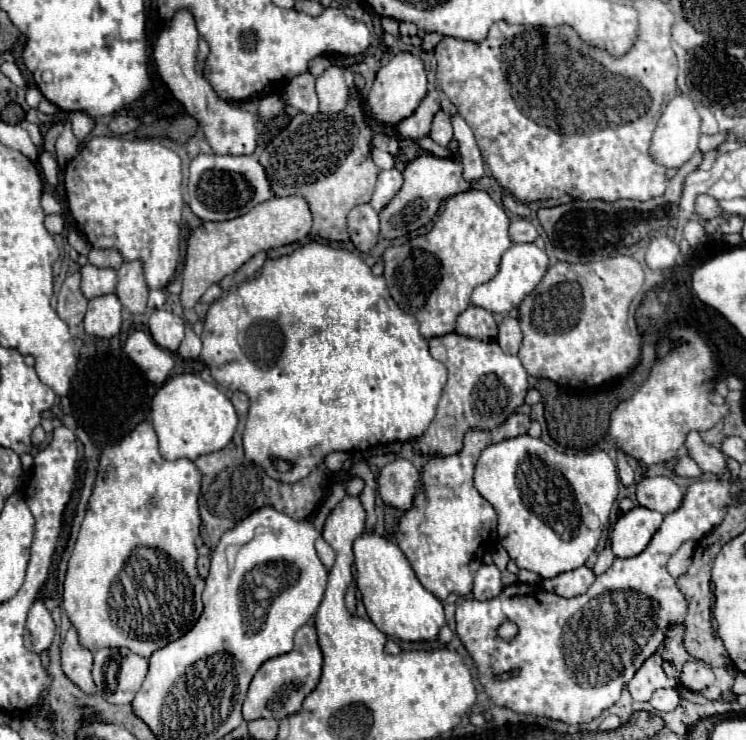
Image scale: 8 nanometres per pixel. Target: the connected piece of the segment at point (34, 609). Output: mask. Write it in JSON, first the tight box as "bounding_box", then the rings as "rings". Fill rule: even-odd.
{"bounding_box":[27,602,55,654],"rings":[[[35,602],[31,606],[29,616],[27,616],[27,630],[31,636],[33,652],[41,654],[43,650],[47,650],[51,646],[51,640],[55,634],[55,624],[53,624],[53,618],[43,602]]]}

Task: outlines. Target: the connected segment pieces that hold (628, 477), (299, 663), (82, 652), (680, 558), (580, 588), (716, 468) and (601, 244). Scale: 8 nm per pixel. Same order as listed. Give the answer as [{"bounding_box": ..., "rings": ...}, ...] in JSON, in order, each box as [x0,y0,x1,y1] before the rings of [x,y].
[{"bounding_box":[617,450,633,486],"rings":[[[617,450],[617,472],[619,472],[619,478],[625,486],[631,486],[633,484],[633,468],[627,464],[625,460],[625,454],[621,450]]]},{"bounding_box":[243,624,323,720],"rings":[[[305,624],[297,630],[295,646],[291,652],[263,662],[261,668],[255,672],[243,702],[243,718],[245,720],[255,720],[255,718],[281,720],[283,716],[299,712],[305,696],[313,692],[313,688],[321,678],[321,666],[323,666],[323,656],[317,644],[317,630]]]},{"bounding_box":[61,628,95,694],"rings":[[[69,628],[61,646],[61,668],[65,676],[85,694],[95,694],[91,666],[93,666],[93,654],[79,644],[75,628]]]},{"bounding_box":[667,540,693,578],"rings":[[[687,540],[681,544],[681,548],[669,558],[667,562],[667,570],[673,578],[679,578],[683,572],[687,572],[687,568],[691,566],[691,556],[693,556],[693,540]]]},{"bounding_box":[545,566,595,598],"rings":[[[581,566],[581,568],[575,568],[571,572],[563,572],[559,574],[557,578],[551,578],[551,580],[545,580],[545,590],[549,592],[555,592],[559,596],[565,596],[565,598],[571,598],[571,596],[581,596],[587,592],[587,588],[595,582],[595,574],[591,568],[587,566]]]},{"bounding_box":[685,432,729,476],"rings":[[[689,432],[685,446],[689,450],[689,456],[701,466],[703,472],[717,474],[717,476],[723,476],[723,474],[729,472],[729,468],[727,468],[727,456],[719,448],[705,444],[701,440],[699,432]]]},{"bounding_box":[539,150,703,260],"rings":[[[697,150],[695,156],[683,164],[667,184],[667,192],[661,198],[651,198],[645,202],[635,202],[635,200],[619,200],[619,202],[603,202],[603,200],[573,200],[563,206],[555,208],[545,208],[539,210],[539,220],[543,230],[547,232],[551,244],[573,258],[591,258],[591,260],[601,260],[605,256],[613,256],[615,252],[629,248],[637,242],[641,242],[649,232],[659,230],[659,226],[667,226],[673,218],[677,218],[677,208],[679,200],[683,194],[683,182],[687,174],[691,174],[703,160],[703,152]]]}]

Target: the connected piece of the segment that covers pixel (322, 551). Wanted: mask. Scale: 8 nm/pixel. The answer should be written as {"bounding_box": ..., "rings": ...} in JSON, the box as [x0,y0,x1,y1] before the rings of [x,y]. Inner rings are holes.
{"bounding_box":[315,538,335,570],"rings":[[[319,538],[315,546],[317,546],[317,554],[319,554],[323,566],[329,570],[329,568],[333,566],[333,562],[335,562],[335,550],[333,550],[333,548],[323,540],[323,538]]]}

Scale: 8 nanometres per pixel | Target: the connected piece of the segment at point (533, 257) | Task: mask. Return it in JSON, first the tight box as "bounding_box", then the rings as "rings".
{"bounding_box":[471,244,549,312],"rings":[[[513,244],[505,254],[503,254],[503,260],[501,260],[501,270],[495,278],[491,278],[489,282],[485,284],[479,284],[475,290],[473,290],[473,296],[471,296],[471,302],[475,306],[481,306],[489,312],[509,312],[513,308],[517,308],[521,304],[521,300],[525,296],[529,296],[535,286],[541,282],[541,278],[545,276],[547,272],[547,266],[549,266],[549,258],[543,250],[539,250],[535,244]]]}

